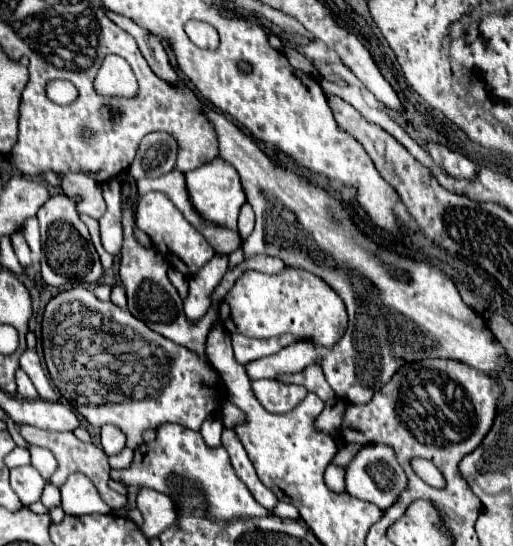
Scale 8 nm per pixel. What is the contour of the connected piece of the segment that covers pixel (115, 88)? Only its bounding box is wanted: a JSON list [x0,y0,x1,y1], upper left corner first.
[95,56,139,96]

